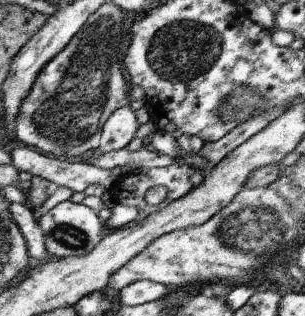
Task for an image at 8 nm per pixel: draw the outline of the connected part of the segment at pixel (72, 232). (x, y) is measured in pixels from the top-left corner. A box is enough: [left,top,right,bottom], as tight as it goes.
[38,201,107,258]

